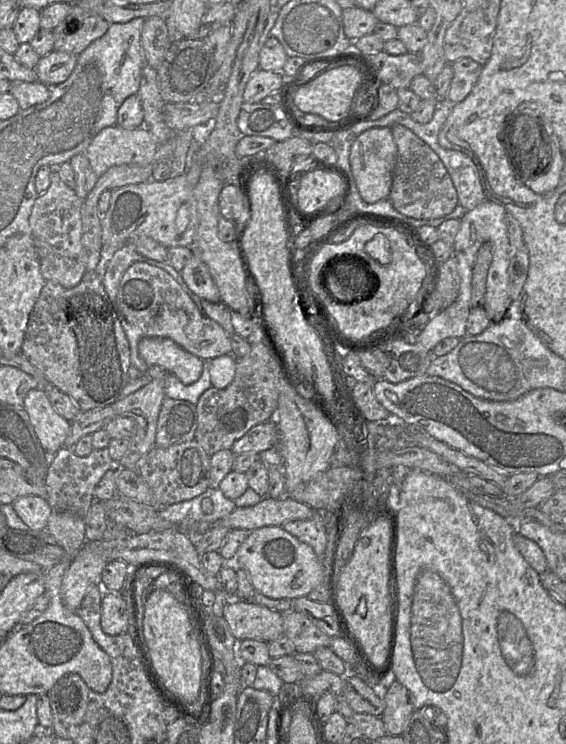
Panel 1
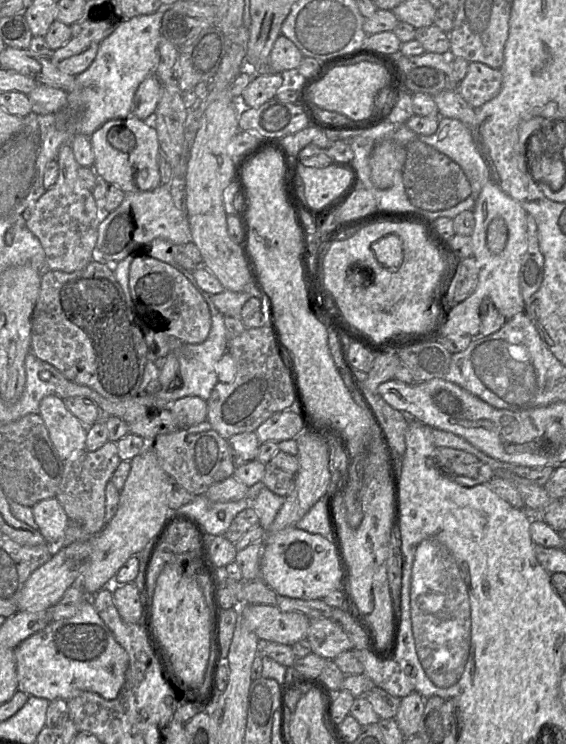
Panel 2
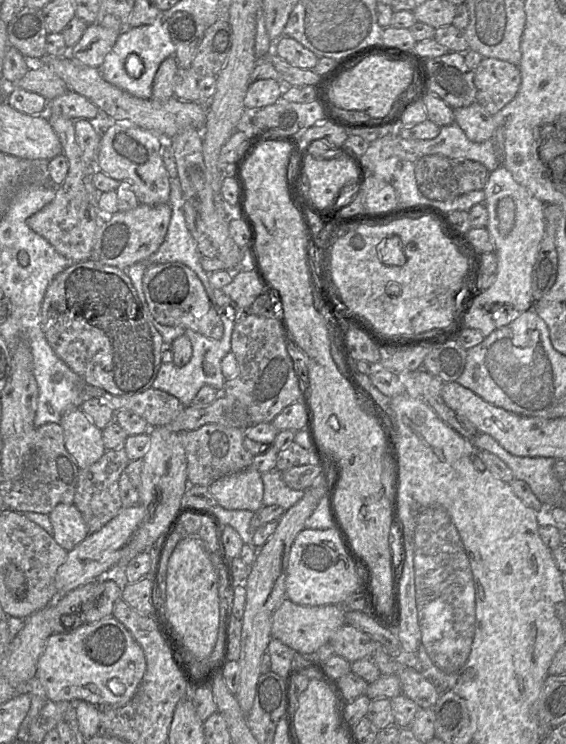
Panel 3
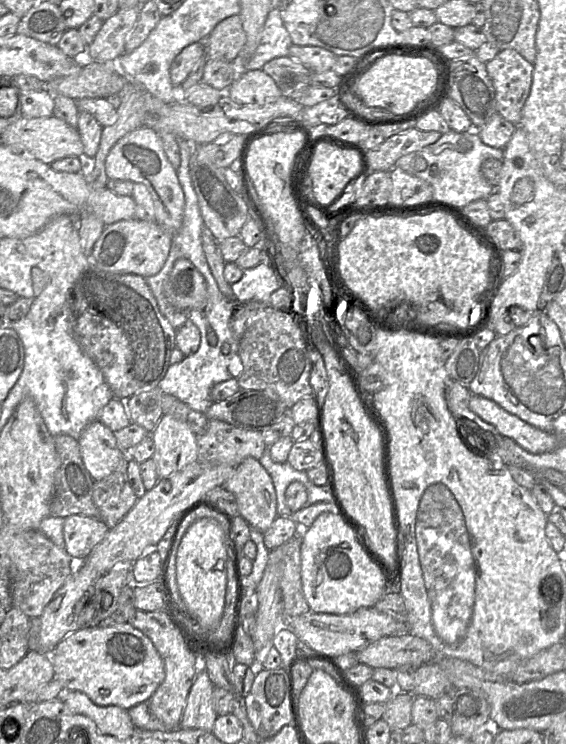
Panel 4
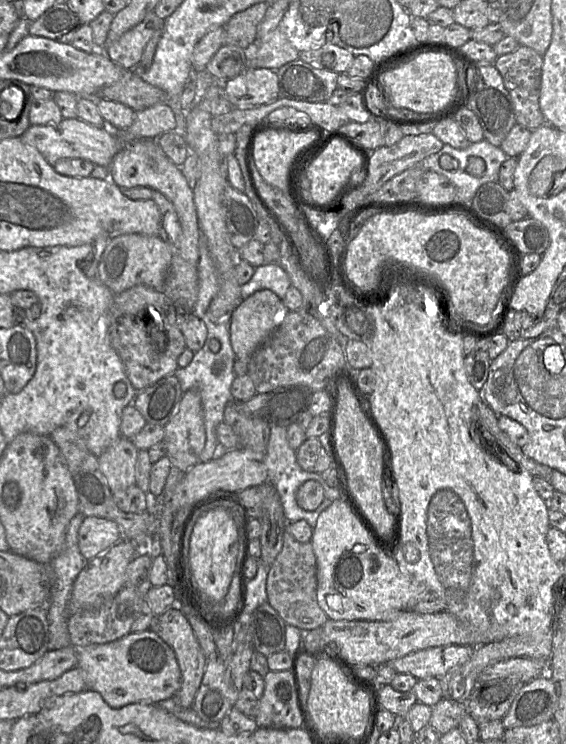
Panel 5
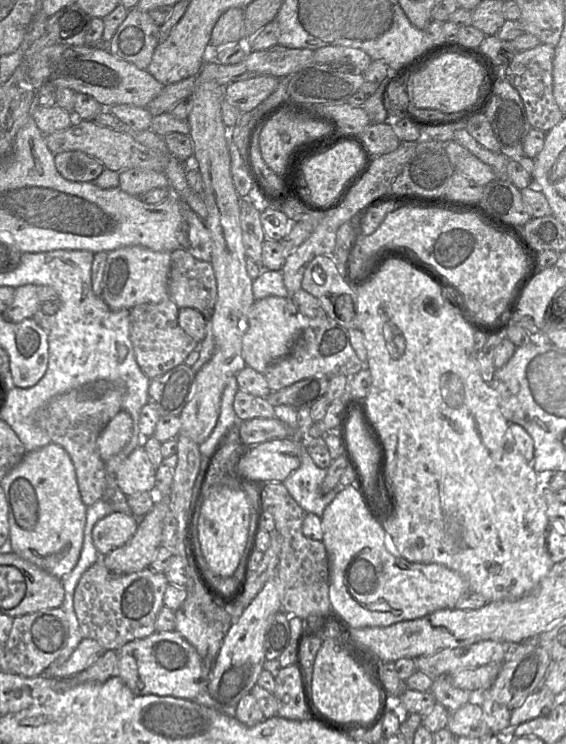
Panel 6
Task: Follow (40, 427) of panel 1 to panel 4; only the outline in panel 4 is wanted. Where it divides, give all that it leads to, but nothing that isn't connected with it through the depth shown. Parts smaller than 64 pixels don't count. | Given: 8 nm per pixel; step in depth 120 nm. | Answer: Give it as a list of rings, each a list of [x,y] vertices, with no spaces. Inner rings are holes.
[[[99,420],[91,422],[77,439],[80,447],[82,461],[94,481],[99,481],[109,476],[118,467],[119,463],[126,457],[126,452],[121,450],[117,444],[114,432]]]

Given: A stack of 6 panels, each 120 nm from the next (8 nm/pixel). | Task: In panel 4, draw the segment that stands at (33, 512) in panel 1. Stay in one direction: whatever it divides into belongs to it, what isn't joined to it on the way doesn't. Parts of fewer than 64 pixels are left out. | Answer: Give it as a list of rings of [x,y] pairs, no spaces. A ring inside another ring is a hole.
[[[84,515],[68,516],[63,524],[65,550],[74,560],[82,562],[108,531],[109,528],[101,520]]]

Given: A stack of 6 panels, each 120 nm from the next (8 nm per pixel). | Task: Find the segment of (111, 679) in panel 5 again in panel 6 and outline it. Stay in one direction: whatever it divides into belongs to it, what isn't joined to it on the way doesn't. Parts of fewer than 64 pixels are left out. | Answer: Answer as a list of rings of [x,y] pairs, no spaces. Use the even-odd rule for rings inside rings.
[[[176,631],[155,632],[149,637],[128,642],[115,652],[118,654],[118,677],[137,695],[156,695],[193,701],[207,685],[208,667],[195,648]]]

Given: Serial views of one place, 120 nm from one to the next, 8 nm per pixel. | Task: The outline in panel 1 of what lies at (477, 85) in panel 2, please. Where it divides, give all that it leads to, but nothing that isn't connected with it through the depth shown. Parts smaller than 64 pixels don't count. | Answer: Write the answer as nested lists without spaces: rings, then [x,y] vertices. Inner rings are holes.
[[[461,58],[451,63],[453,78],[447,94],[447,100],[452,105],[464,100],[476,84],[482,65],[471,58]]]

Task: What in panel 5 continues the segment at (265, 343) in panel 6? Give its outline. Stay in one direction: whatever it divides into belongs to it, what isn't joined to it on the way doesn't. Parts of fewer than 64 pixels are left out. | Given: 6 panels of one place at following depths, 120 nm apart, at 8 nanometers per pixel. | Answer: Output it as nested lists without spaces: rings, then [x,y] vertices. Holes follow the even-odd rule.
[[[268,289],[258,290],[244,299],[230,318],[230,340],[236,359],[248,362],[253,352],[282,323],[287,313],[283,300]]]

